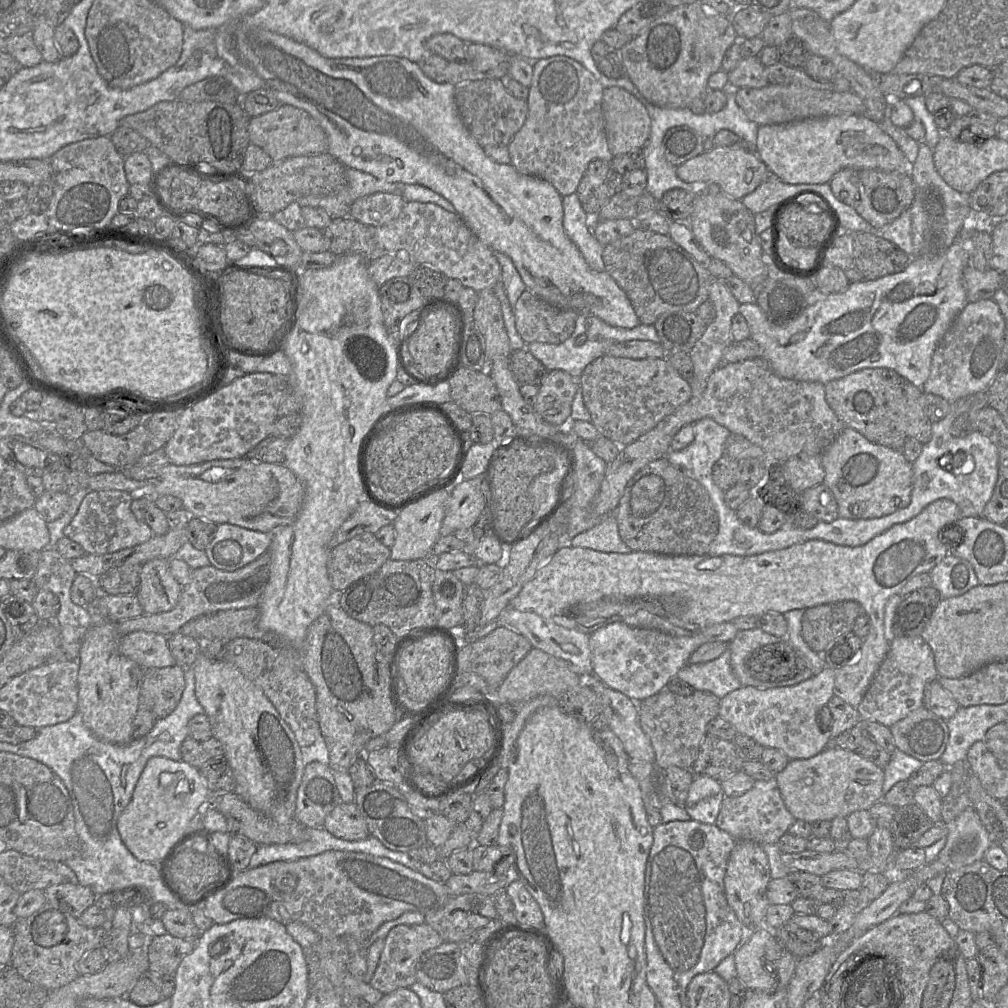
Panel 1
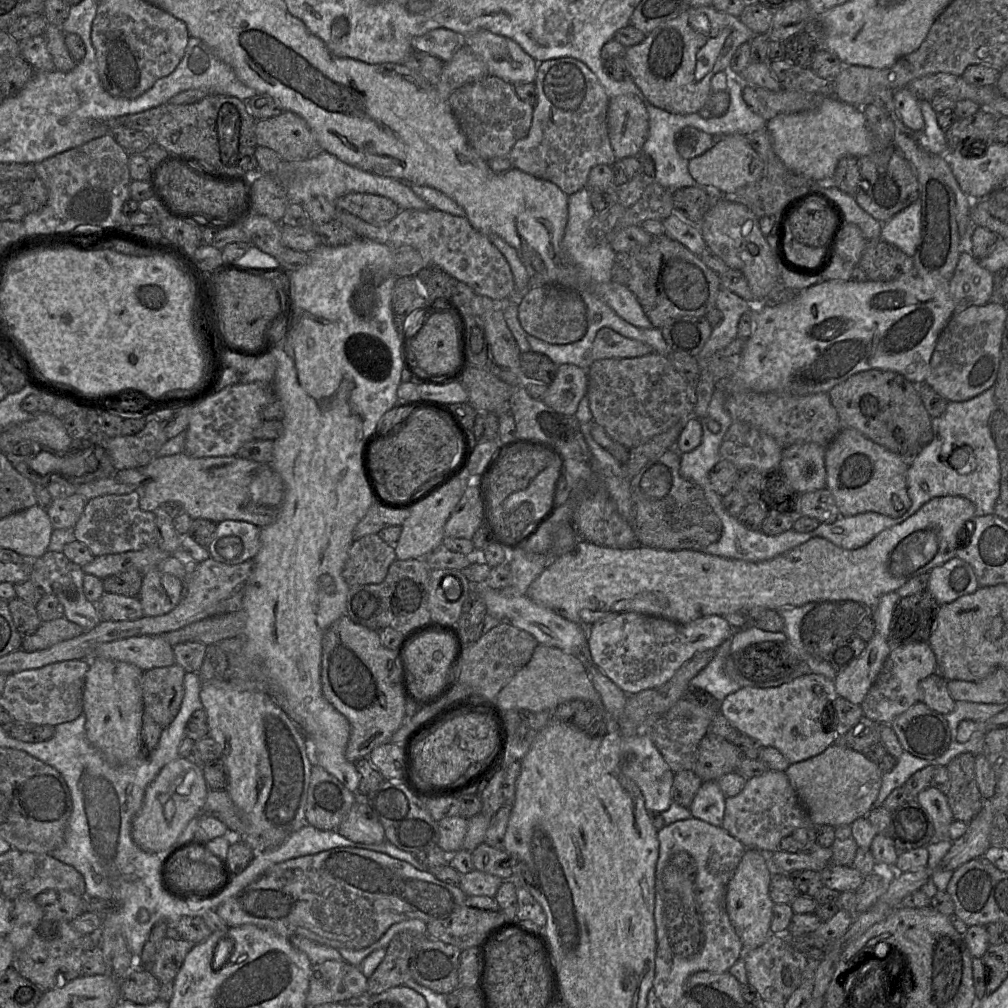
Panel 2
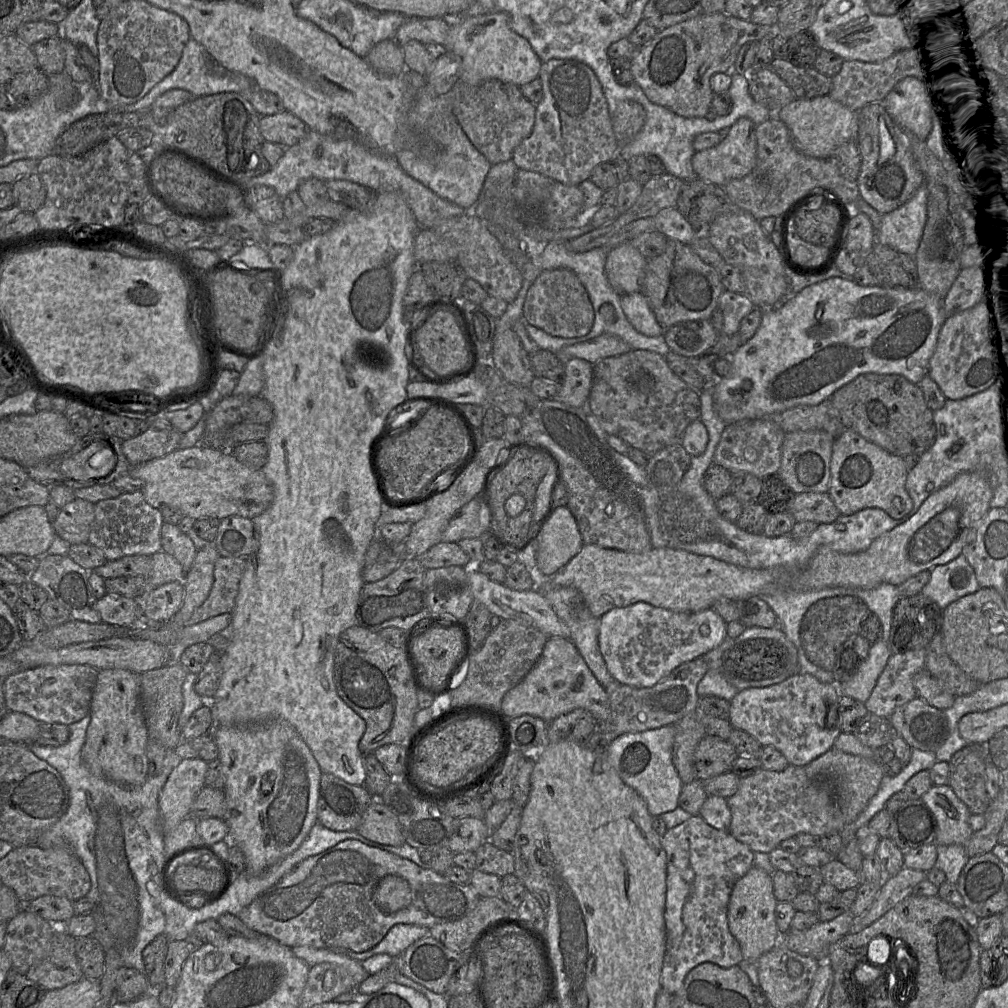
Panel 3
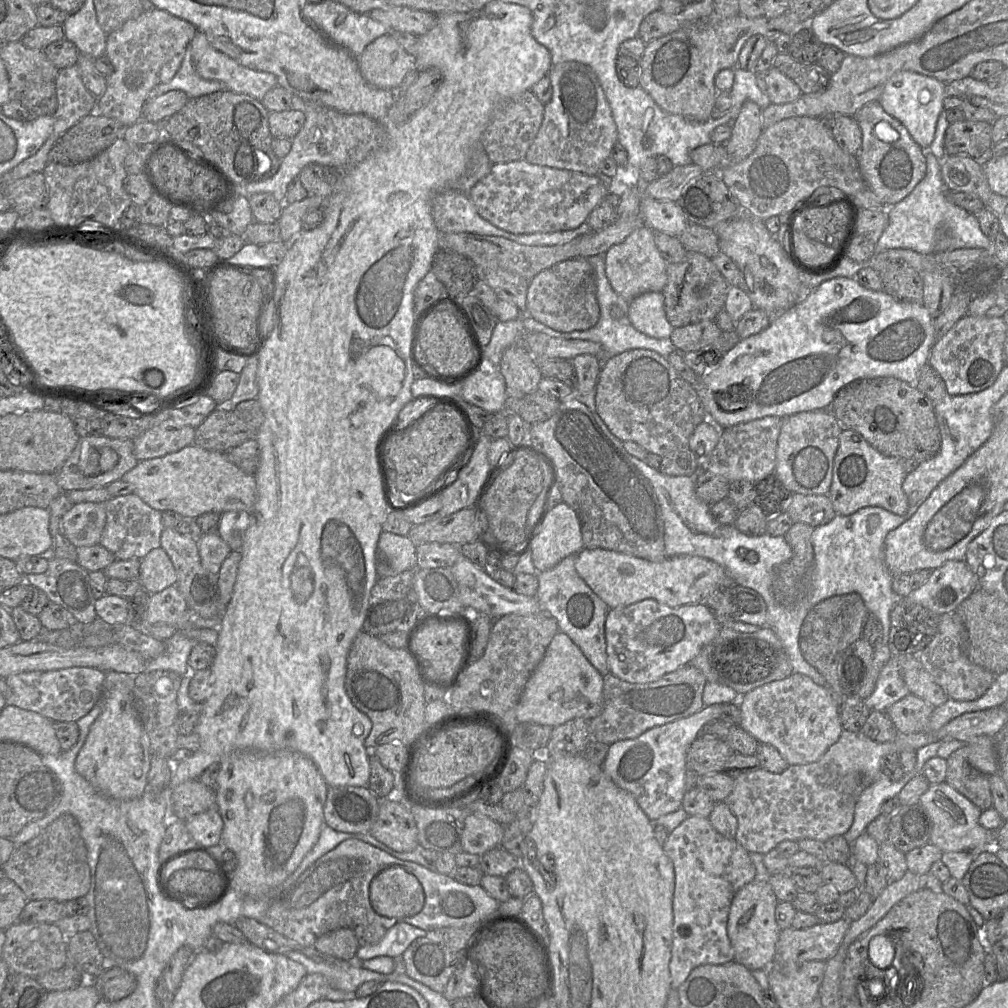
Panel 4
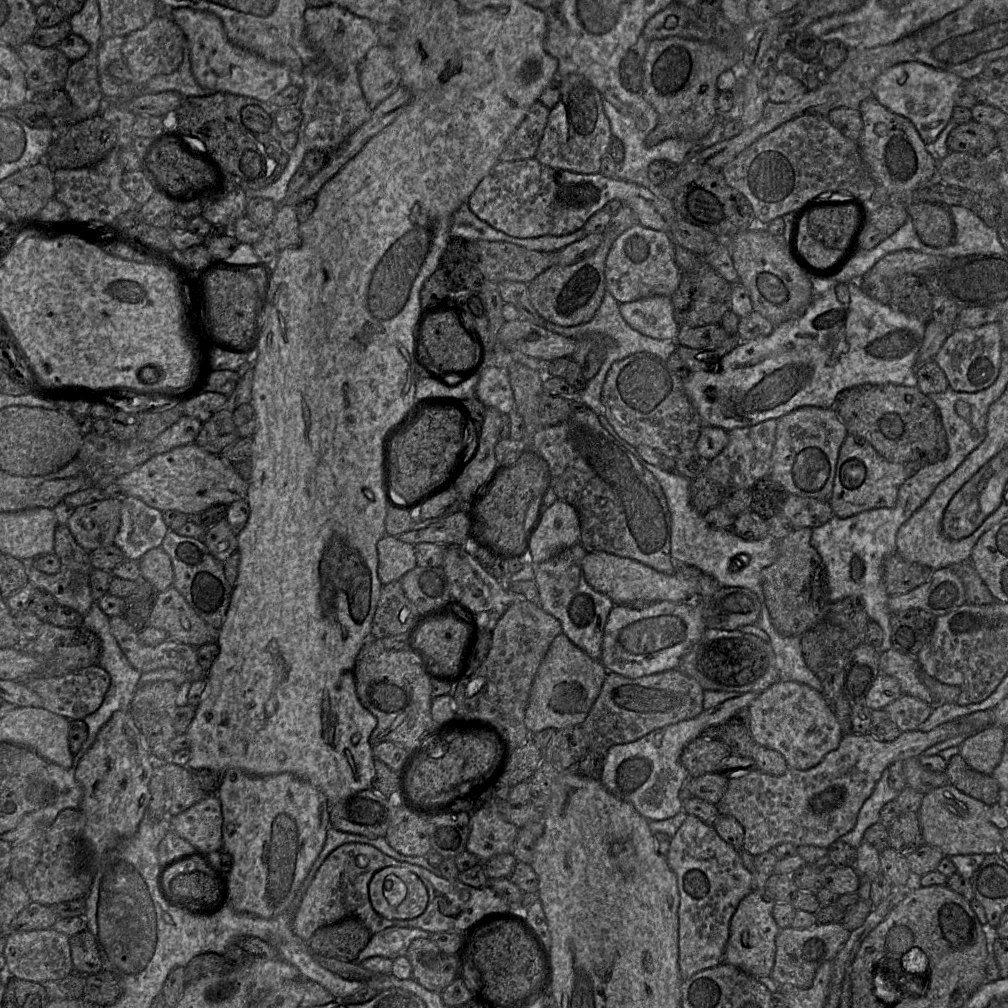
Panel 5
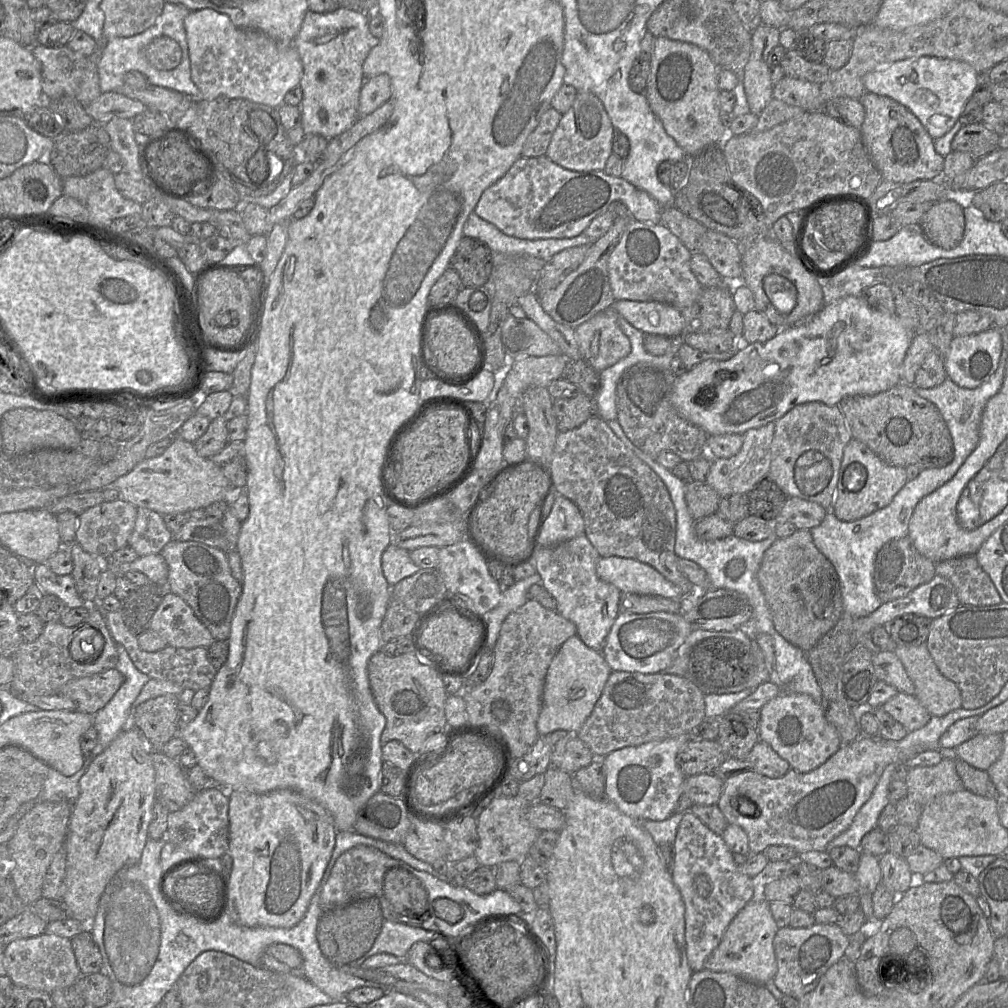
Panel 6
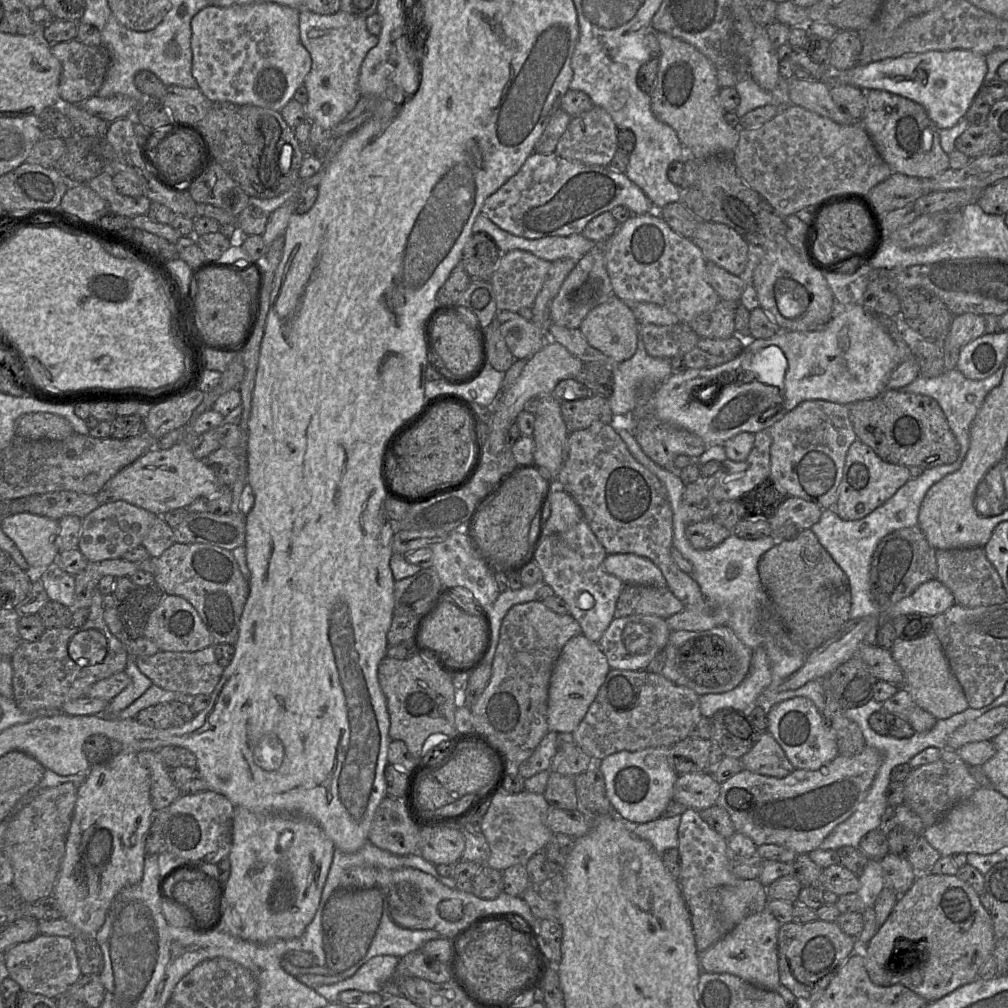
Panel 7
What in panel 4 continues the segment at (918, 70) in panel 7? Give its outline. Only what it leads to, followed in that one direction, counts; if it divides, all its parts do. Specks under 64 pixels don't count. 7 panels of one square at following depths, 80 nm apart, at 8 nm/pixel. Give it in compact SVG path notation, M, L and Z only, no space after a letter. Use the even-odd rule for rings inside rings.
M899 71L887 81L878 101L889 115L906 127L913 140L925 148L933 141L938 117L944 110L945 87L945 83L935 78L912 71Z

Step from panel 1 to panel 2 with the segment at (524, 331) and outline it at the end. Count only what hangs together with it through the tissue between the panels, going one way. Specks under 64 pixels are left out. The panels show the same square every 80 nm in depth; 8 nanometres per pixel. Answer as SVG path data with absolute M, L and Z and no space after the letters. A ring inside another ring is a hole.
M545 284L528 289L517 308L523 330L550 344L568 344L580 340L587 331L586 306L581 294L558 285Z

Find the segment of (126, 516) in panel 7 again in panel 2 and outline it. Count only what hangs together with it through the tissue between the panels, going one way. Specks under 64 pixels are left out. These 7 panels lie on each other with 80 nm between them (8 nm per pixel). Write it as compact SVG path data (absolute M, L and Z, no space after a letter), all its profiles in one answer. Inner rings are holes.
M78 494L52 499L46 513L53 529L73 529L80 519L87 501L88 499Z

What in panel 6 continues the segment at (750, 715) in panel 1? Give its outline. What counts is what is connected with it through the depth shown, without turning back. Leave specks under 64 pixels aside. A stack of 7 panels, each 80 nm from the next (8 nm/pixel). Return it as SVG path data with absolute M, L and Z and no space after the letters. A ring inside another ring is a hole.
M781 692L760 709L760 714L759 739L769 744L791 768L799 772L816 769L842 746L840 736L827 721L821 704L807 694Z

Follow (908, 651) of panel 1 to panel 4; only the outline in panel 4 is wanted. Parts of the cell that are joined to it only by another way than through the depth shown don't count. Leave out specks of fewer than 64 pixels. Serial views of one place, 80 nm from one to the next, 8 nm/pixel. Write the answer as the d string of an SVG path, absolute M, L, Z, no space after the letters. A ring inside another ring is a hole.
M891 657L880 672L873 693L864 700L870 711L887 709L909 694L897 657Z

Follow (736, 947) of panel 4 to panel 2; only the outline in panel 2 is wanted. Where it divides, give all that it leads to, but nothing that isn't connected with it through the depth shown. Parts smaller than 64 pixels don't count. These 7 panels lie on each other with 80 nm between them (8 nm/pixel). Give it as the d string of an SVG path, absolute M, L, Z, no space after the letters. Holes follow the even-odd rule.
M747 849L728 883L727 913L746 950L763 945L772 934L770 924L775 904L769 895L771 878L764 853L755 849Z

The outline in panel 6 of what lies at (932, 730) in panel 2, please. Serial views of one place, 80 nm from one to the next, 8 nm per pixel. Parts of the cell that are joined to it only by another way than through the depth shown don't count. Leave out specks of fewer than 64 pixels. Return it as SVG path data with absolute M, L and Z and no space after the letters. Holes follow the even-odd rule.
M898 692L886 701L882 708L901 723L908 732L924 727L932 717L914 695L903 692Z

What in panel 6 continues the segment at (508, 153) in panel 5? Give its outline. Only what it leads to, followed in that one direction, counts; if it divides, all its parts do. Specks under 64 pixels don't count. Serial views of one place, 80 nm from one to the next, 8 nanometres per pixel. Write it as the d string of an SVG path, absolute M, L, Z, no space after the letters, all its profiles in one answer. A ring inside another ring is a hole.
M549 108L542 116L538 126L528 136L523 145L521 157L539 157L546 154L552 135L556 130L562 114Z

